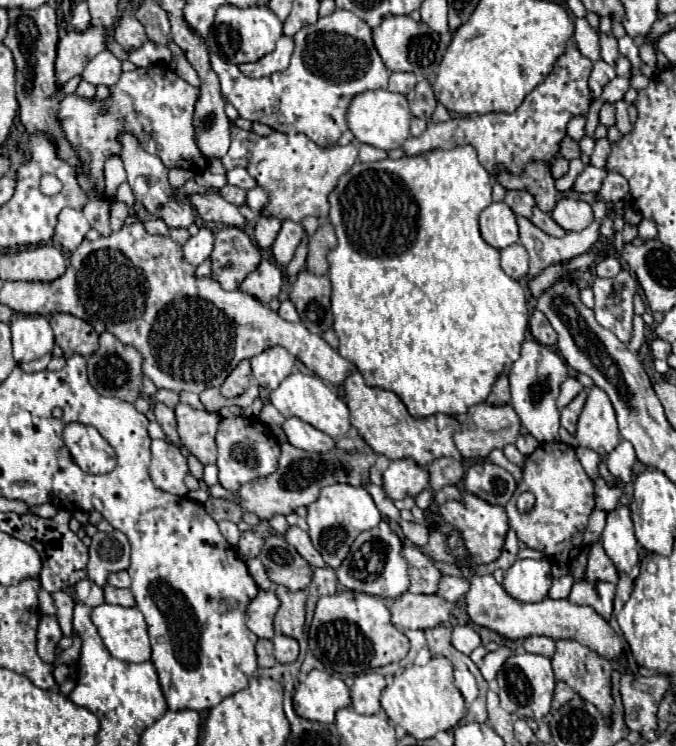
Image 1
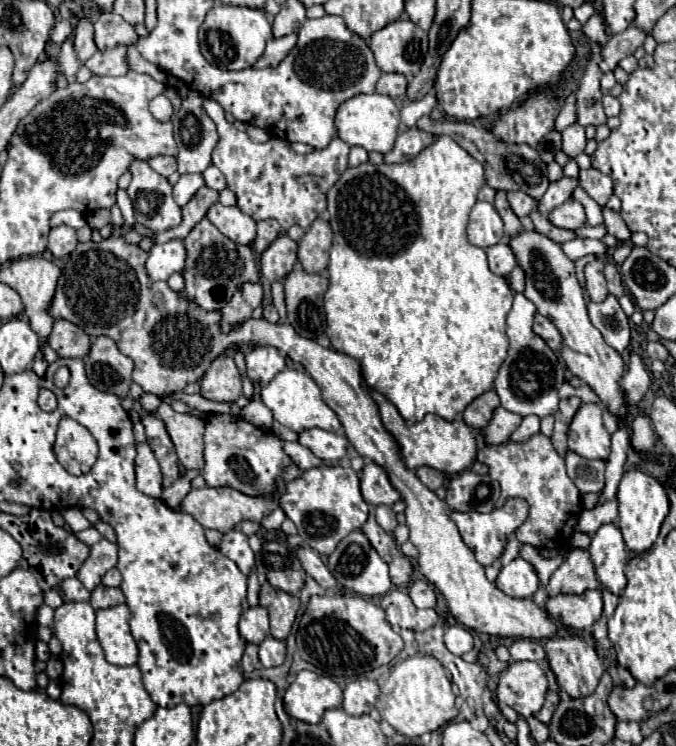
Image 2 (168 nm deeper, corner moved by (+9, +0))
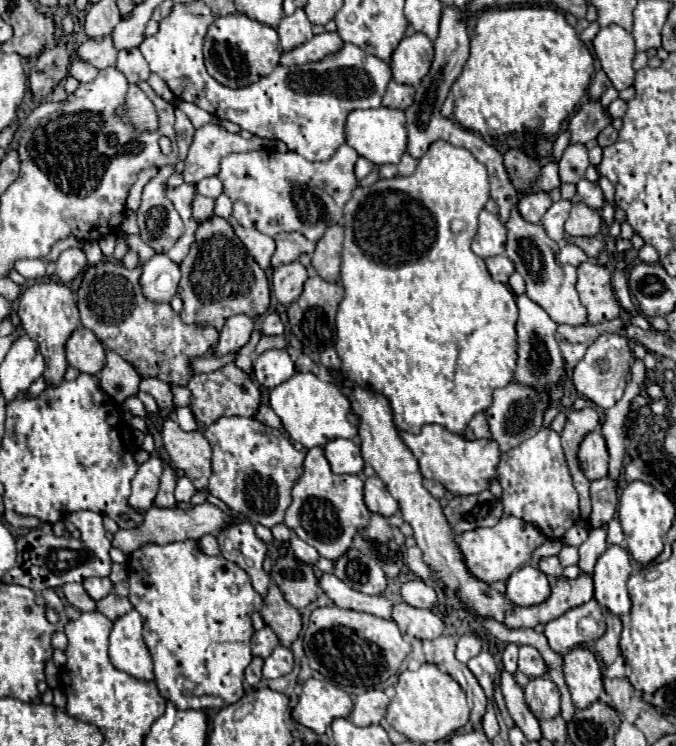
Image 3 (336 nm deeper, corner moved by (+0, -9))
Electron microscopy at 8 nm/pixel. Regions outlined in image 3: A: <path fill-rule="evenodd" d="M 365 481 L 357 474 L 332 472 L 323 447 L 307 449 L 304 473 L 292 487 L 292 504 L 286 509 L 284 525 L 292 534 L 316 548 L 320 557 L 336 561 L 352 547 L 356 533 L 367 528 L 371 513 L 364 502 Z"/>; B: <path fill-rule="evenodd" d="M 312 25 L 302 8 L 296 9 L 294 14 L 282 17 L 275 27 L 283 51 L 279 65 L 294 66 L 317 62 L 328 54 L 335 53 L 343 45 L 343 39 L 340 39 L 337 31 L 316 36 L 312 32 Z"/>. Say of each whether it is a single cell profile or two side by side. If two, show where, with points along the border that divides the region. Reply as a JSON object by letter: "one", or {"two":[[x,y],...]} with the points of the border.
{"A":"one","B":{"two":[[314,36],[298,45],[283,52]]}}

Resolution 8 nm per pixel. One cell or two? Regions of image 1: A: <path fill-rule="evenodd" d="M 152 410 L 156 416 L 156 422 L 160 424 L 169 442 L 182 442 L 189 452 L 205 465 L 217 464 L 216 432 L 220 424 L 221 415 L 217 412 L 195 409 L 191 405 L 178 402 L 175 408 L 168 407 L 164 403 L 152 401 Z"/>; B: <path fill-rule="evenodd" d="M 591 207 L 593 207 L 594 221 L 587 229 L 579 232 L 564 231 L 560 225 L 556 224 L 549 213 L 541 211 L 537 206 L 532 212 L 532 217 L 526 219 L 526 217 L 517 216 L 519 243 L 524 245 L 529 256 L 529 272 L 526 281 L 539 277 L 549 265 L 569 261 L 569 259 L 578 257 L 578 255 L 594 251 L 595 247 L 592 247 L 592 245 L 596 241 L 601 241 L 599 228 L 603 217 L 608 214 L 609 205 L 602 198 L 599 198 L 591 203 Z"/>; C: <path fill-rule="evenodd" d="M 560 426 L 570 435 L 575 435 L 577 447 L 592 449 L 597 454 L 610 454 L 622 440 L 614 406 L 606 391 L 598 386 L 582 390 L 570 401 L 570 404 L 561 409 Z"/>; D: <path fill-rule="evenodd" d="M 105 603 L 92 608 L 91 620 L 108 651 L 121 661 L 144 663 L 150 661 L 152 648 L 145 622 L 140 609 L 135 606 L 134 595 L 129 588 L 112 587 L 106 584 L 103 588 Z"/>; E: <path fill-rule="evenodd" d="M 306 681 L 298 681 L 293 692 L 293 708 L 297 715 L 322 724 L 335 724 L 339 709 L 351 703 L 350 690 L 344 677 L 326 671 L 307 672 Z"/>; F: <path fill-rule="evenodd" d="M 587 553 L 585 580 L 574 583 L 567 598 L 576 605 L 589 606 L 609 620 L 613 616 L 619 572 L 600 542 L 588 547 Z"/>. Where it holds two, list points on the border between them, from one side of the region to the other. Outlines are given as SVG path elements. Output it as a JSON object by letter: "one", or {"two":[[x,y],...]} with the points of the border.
{"A":{"two":[[174,408],[176,432],[179,441]]},"B":{"two":[[530,218],[534,224],[552,236],[566,234]]},"C":{"two":[[587,390],[582,410],[577,418],[575,434]]},"D":{"two":[[105,603],[120,605],[134,606]]},"E":"one","F":{"two":[[585,580],[605,580],[616,584]]}}

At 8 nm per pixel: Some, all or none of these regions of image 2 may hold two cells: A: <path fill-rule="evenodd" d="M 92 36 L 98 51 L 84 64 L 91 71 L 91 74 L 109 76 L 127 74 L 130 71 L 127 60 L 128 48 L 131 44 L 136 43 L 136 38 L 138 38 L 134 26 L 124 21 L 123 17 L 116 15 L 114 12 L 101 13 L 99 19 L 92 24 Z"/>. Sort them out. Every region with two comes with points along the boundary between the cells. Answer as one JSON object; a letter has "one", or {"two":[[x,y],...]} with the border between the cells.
{"A":{"two":[[130,45],[117,43],[111,48],[98,50]]}}

